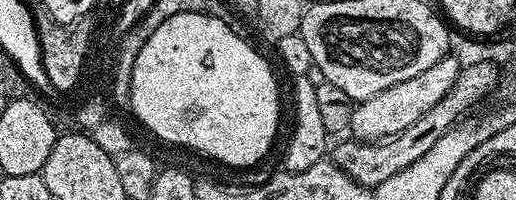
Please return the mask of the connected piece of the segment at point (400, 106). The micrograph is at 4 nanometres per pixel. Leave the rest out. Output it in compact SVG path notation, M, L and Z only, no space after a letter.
M454 55L442 57L433 67L421 71L421 75L413 75L413 79L405 79L388 89L374 93L369 99L358 102L353 111L350 132L361 141L382 141L389 137L396 137L409 123L421 119L429 107L434 107L445 96L445 91L453 87L457 79L461 61Z

